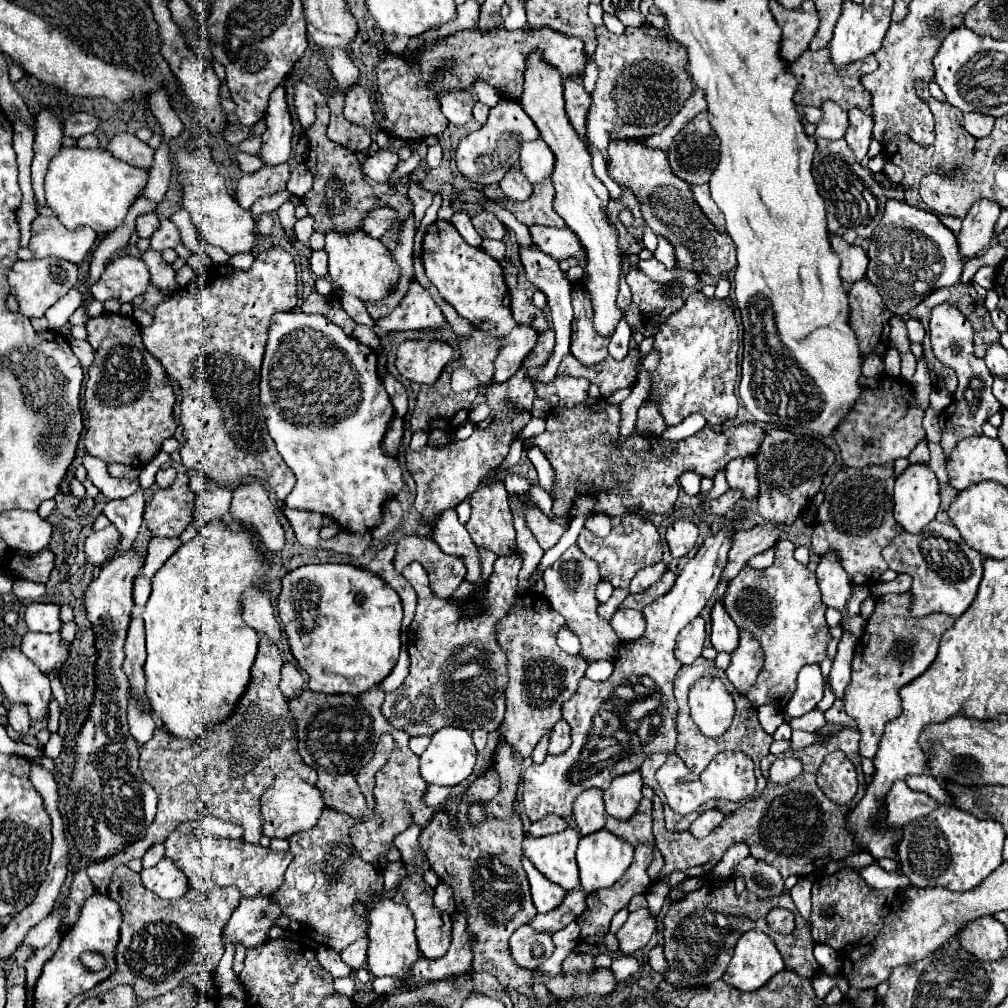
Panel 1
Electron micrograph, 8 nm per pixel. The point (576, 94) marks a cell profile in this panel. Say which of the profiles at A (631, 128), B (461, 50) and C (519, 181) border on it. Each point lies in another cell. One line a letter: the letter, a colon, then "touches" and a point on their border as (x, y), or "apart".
A: touches (587, 114)
B: touches (573, 77)
C: apart

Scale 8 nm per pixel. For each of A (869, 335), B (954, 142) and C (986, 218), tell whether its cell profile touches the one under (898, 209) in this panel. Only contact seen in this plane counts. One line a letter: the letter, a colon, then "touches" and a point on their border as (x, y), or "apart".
A: touches (880, 296)
B: touches (914, 206)
C: touches (957, 248)

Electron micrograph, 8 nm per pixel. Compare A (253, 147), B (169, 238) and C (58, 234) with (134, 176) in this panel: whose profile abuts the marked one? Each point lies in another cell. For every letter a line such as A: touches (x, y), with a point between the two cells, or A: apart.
A: apart
B: apart
C: touches (75, 227)

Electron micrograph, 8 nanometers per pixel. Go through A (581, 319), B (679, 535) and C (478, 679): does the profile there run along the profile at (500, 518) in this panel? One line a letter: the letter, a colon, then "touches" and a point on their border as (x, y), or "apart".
A: apart
B: apart
C: touches (506, 555)

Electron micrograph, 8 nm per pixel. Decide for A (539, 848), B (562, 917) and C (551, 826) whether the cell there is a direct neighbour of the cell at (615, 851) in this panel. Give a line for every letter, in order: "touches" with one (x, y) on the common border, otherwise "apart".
A: touches (576, 861)
B: touches (583, 889)
C: apart

